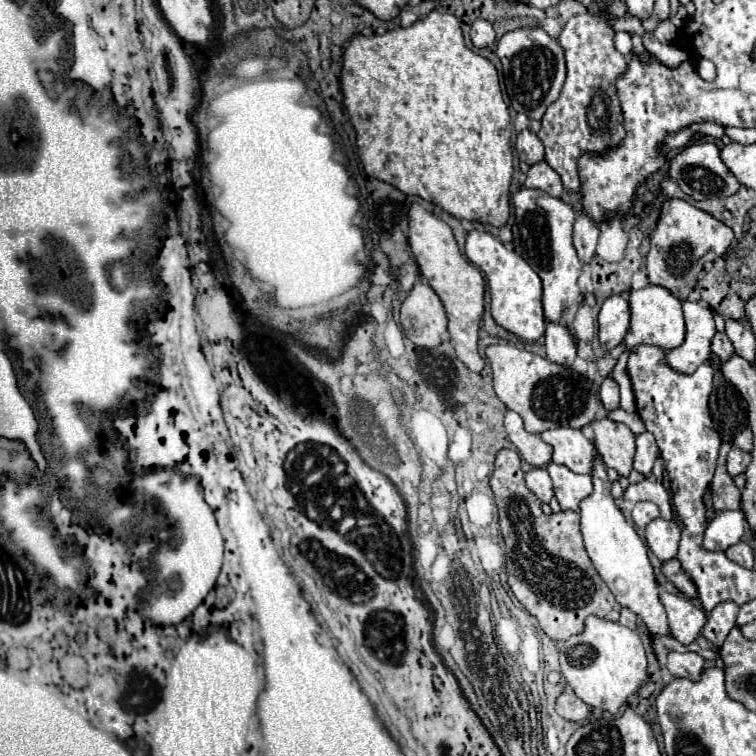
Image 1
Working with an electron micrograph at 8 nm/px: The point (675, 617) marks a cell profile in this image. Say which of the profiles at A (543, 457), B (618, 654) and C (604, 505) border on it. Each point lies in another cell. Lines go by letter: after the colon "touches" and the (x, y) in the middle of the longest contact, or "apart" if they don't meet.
A: apart
B: apart
C: touches (665, 612)

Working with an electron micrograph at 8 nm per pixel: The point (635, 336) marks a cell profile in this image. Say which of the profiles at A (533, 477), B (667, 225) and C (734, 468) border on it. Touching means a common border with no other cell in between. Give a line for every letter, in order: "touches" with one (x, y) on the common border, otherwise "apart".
A: apart
B: touches (668, 291)
C: apart

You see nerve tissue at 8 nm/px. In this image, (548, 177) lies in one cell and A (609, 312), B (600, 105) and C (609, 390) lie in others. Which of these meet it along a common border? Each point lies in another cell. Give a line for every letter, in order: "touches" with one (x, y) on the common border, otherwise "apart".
A: apart
B: touches (555, 171)
C: apart

